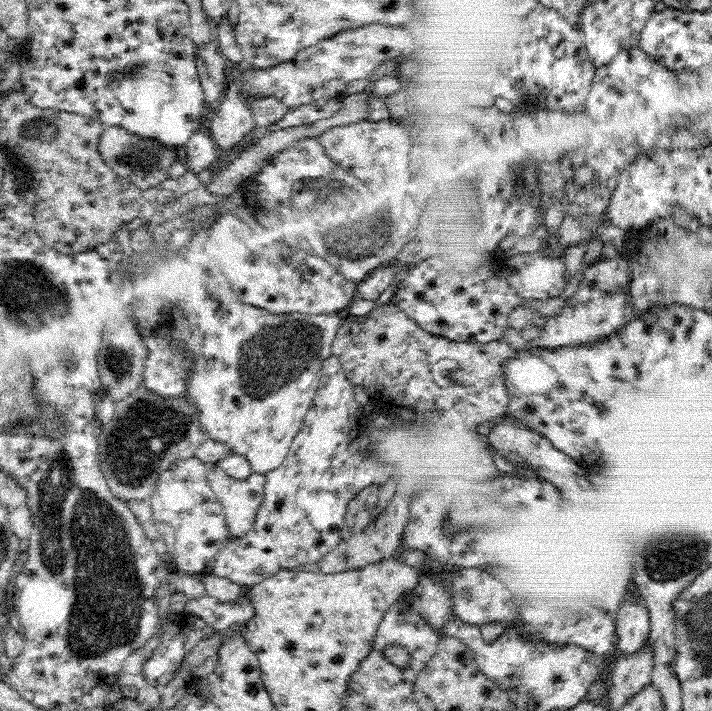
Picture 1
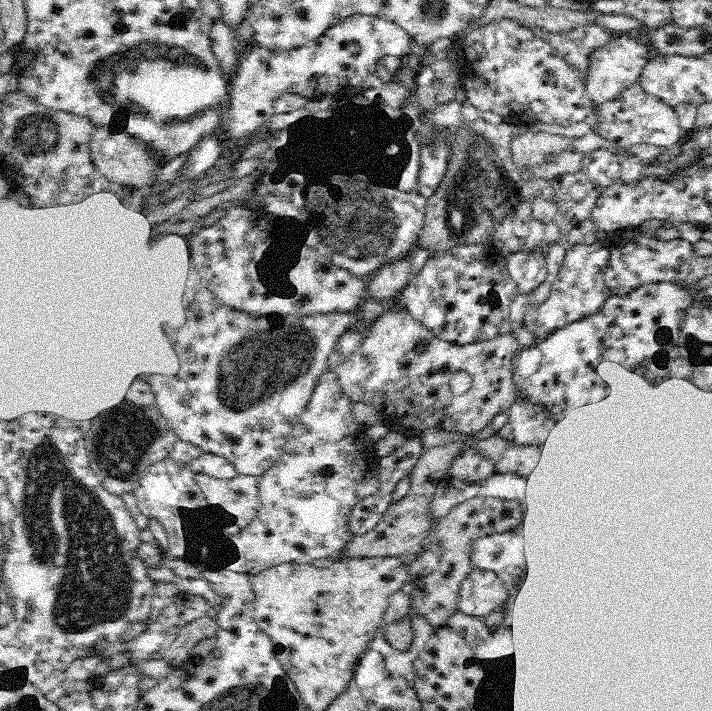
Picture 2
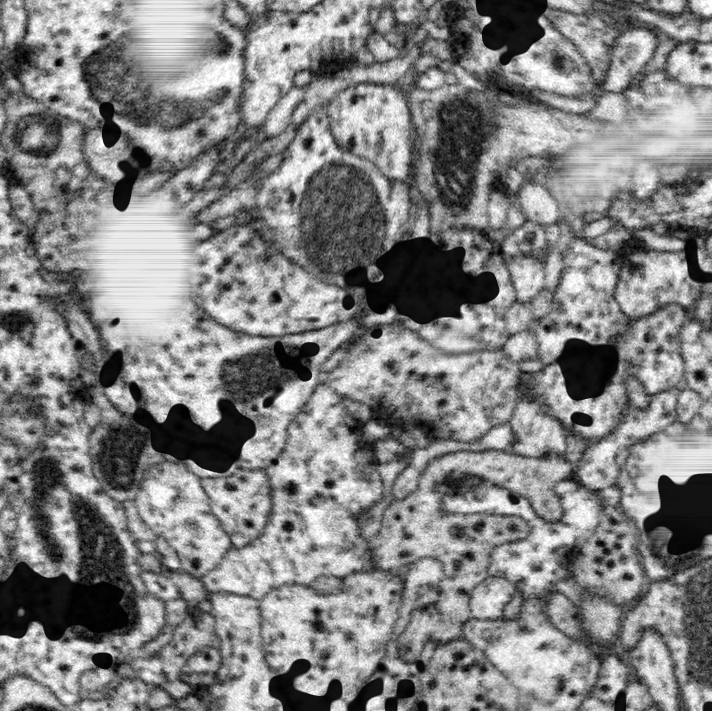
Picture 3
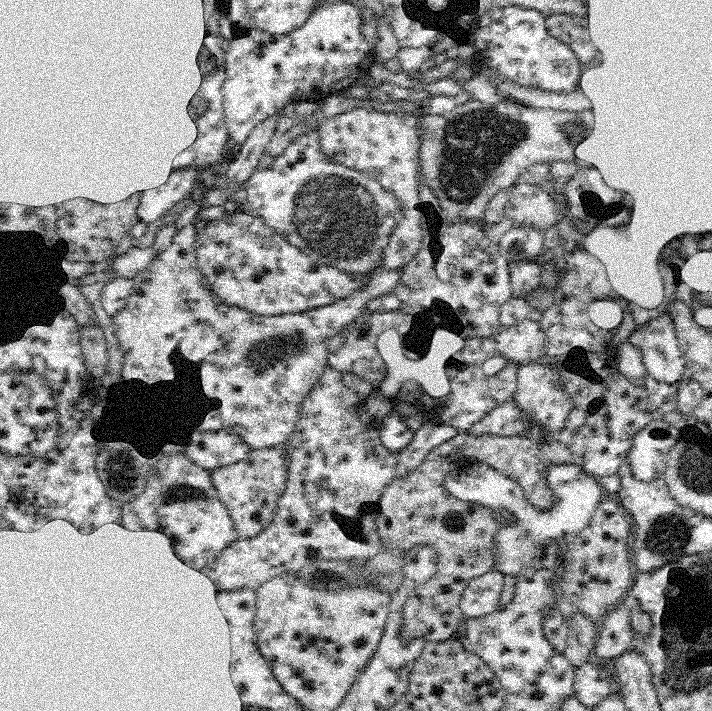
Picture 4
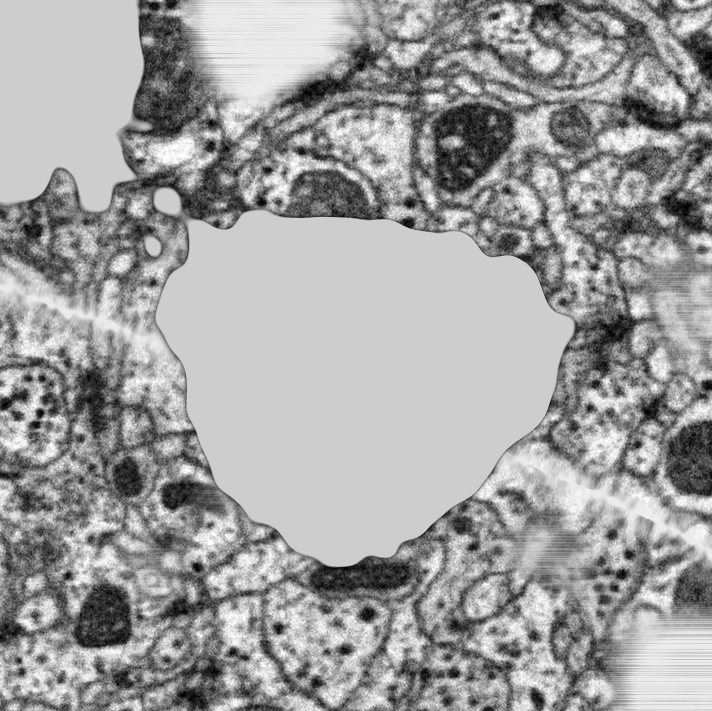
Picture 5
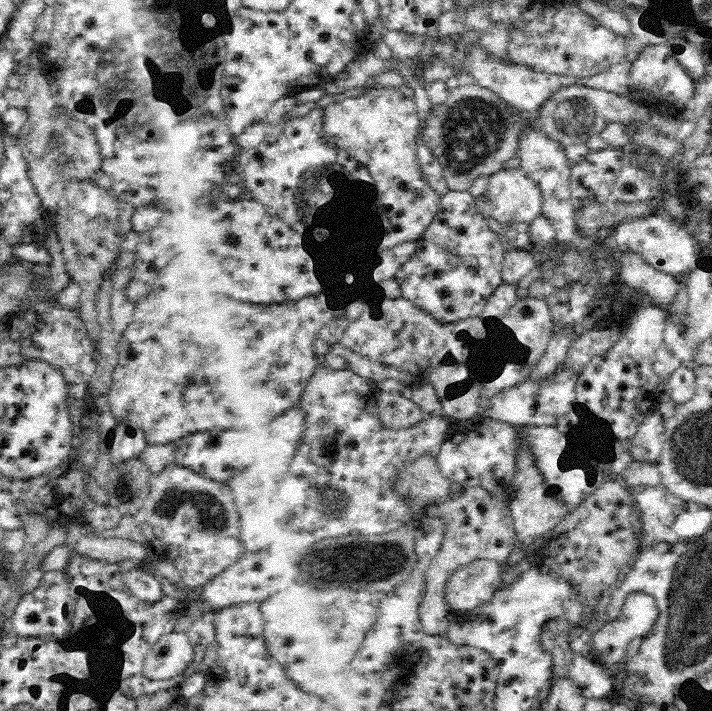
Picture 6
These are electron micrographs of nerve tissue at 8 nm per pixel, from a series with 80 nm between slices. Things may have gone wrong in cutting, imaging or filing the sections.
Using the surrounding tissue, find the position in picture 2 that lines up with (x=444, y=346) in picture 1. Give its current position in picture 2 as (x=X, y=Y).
(x=459, y=354)

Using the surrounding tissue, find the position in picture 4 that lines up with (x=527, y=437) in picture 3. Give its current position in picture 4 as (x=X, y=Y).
(x=526, y=425)

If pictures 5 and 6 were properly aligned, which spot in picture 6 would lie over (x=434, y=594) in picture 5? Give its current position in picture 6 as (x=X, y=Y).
(x=425, y=582)

